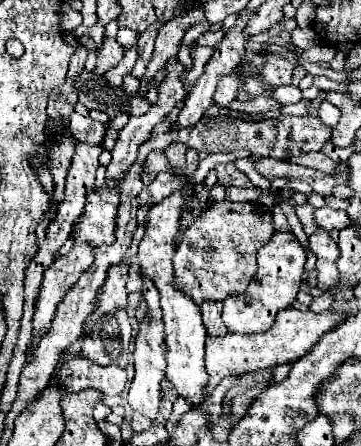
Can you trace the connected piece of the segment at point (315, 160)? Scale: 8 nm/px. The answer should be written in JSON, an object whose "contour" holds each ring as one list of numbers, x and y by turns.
{"contour":[[308,153,308,155,298,155,294,159,288,159,290,163,296,163,296,165,302,165,302,167,312,167,312,169,318,169,322,173,330,173,334,175,336,173,336,167,338,163,334,163,328,155,324,153]]}

